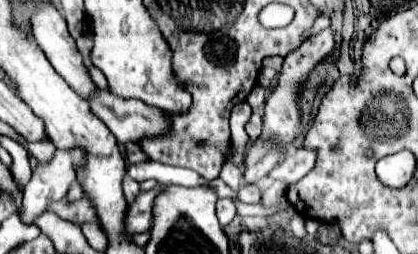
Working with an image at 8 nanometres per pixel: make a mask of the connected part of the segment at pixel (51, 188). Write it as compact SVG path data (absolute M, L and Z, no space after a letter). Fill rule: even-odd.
M81 148L55 150L51 162L41 162L31 174L29 184L23 190L23 214L21 220L31 224L33 218L45 212L49 202L67 196L71 184L77 180L77 168L85 166L87 156Z

